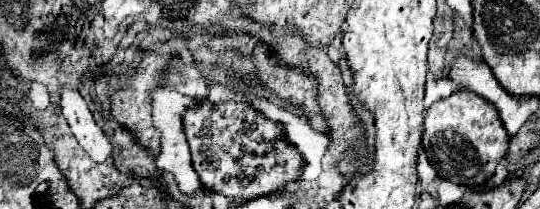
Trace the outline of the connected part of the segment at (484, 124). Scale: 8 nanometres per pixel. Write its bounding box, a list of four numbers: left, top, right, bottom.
[422,91,508,187]

